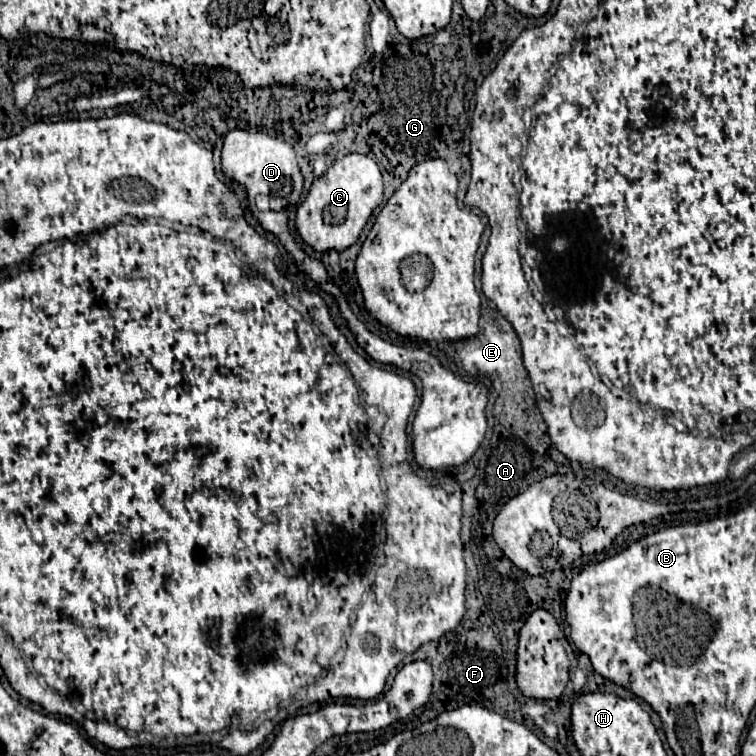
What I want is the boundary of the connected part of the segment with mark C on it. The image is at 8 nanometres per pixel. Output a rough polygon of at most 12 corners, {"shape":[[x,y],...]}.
{"shape":[[351,153],[295,215],[315,251],[357,243],[382,201],[379,165]]}

